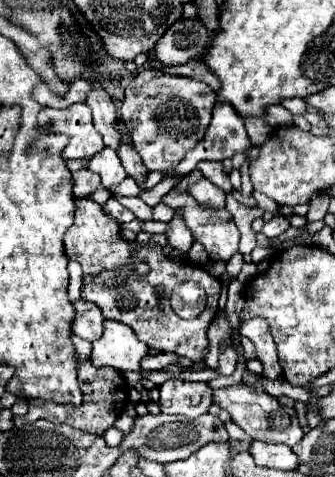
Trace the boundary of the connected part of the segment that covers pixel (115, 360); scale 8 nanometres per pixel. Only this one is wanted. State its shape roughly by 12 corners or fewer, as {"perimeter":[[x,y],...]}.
{"perimeter":[[104,321],[90,361],[140,371],[148,345],[128,325]]}

